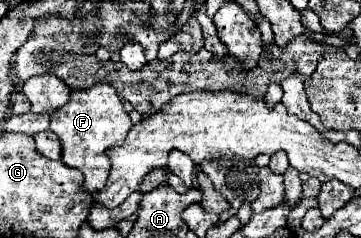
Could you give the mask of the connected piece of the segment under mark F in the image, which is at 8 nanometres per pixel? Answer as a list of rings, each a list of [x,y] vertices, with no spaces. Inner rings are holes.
[[[98,83],[98,85],[94,85],[90,89],[82,89],[82,91],[72,91],[70,101],[66,105],[62,105],[60,109],[56,109],[50,117],[50,131],[54,131],[62,143],[62,161],[84,173],[82,185],[84,185],[84,191],[88,191],[88,193],[98,193],[106,185],[108,171],[110,171],[110,159],[106,157],[106,149],[112,145],[122,145],[130,127],[132,127],[130,117],[122,107],[122,101],[120,101],[116,89],[106,83]]]

